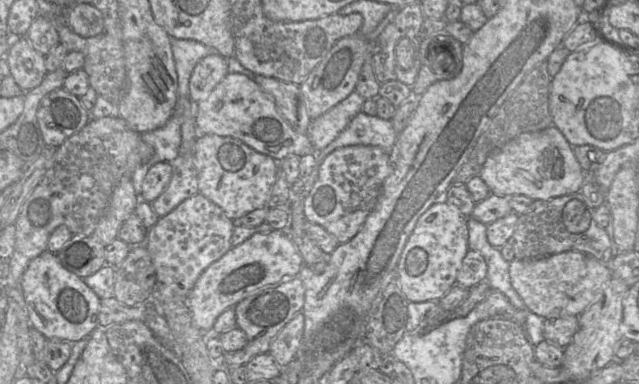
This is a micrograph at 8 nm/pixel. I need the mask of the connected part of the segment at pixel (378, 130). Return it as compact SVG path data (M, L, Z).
M359 112L348 126L329 145L312 155L316 158L317 167L333 150L354 145L376 146L390 153L397 139L391 120L370 116Z

